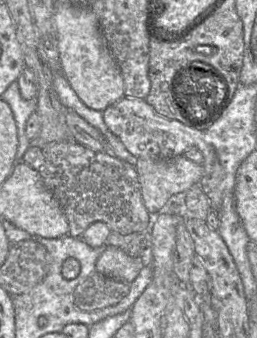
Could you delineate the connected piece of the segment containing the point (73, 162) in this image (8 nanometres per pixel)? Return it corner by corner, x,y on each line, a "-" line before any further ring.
52,142
43,147
29,146
24,162
40,173
44,184
59,202
69,225
69,235
81,237
96,221
104,222
111,232
120,234
143,232
150,228
153,219
143,203
137,171
134,165
114,154
93,151
78,142

